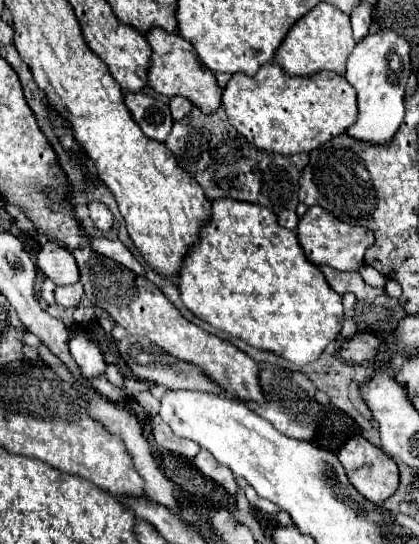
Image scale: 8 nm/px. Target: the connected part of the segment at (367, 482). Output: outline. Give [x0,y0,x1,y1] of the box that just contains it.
[339,436,399,504]

